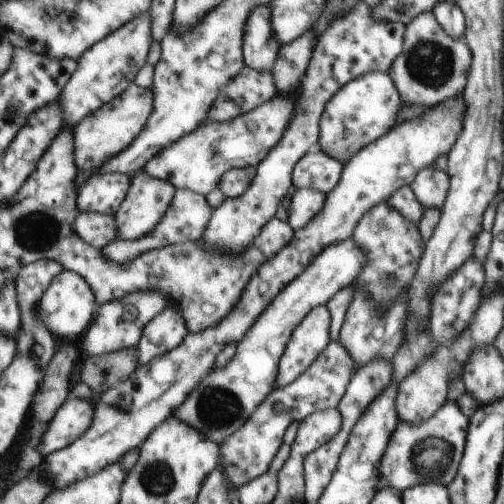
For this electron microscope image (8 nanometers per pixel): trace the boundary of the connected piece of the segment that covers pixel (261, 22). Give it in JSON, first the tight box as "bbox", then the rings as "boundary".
{"bbox":[242,6,282,72],"boundary":[[[256,6],[244,26],[242,52],[248,68],[262,72],[270,71],[276,64],[282,44],[274,38],[270,24],[270,6]]]}

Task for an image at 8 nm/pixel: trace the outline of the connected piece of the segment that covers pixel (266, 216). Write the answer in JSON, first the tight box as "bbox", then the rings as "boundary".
{"bbox":[199,1,404,254],"boundary":[[[364,1],[358,2],[356,8],[328,24],[314,47],[302,78],[294,116],[286,126],[282,138],[256,166],[256,174],[246,192],[238,198],[226,197],[218,208],[212,210],[208,226],[199,240],[208,246],[228,250],[230,254],[240,254],[246,250],[246,246],[250,246],[262,226],[266,226],[266,222],[278,212],[278,204],[290,190],[294,165],[308,151],[319,148],[319,124],[326,103],[347,82],[366,72],[389,74],[394,58],[402,54],[402,34],[404,24],[374,20],[370,7]]]}

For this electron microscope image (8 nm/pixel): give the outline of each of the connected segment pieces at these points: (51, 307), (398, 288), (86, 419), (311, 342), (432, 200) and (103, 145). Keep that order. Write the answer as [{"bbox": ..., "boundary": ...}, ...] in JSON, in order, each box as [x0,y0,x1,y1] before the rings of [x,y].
[{"bbox":[38,269,96,338],"boundary":[[[64,269],[52,279],[50,286],[44,290],[38,302],[38,318],[46,324],[46,328],[60,338],[76,338],[90,326],[96,310],[96,298],[82,275]]]},{"bbox":[354,202,426,310],"boundary":[[[387,202],[374,206],[354,229],[354,244],[366,254],[366,266],[356,278],[356,284],[376,300],[376,306],[386,310],[402,290],[414,280],[426,243],[417,224],[408,222],[401,212],[390,208]]]},{"bbox":[40,398,94,457],"boundary":[[[68,398],[62,408],[58,410],[58,414],[54,414],[52,424],[46,428],[44,432],[44,440],[40,442],[40,454],[43,457],[52,454],[52,452],[68,446],[70,442],[78,440],[83,432],[88,430],[92,424],[94,416],[94,402],[90,399],[80,400],[80,398]]]},{"bbox":[275,305,330,387],"boundary":[[[326,305],[315,306],[294,328],[287,342],[283,355],[280,357],[275,384],[283,387],[296,380],[313,362],[318,355],[330,344],[330,311]]]},{"bbox":[410,168,448,212],"boundary":[[[434,168],[420,170],[414,182],[410,184],[412,192],[416,195],[418,202],[425,209],[438,210],[441,212],[446,196],[448,196],[448,176],[444,172],[438,172]]]},{"bbox":[74,81,153,171],"boundary":[[[132,81],[122,94],[83,118],[74,127],[74,162],[78,171],[95,171],[108,158],[126,150],[144,130],[148,117],[152,114],[153,98],[152,89],[142,88]]]}]

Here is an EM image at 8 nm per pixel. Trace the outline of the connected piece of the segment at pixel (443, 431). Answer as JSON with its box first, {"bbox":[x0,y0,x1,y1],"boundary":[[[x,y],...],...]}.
{"bbox":[380,401,469,493],"boundary":[[[446,401],[428,422],[422,422],[418,426],[399,420],[380,462],[380,488],[390,486],[403,493],[407,488],[418,484],[450,484],[464,454],[468,429],[469,418],[462,414],[456,401]]]}

